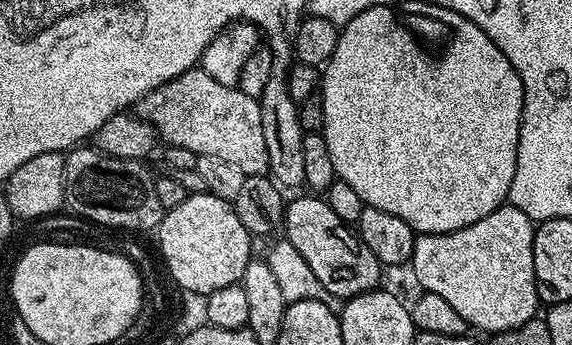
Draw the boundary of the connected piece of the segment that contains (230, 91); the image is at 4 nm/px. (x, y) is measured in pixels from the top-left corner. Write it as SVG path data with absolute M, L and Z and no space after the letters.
M201 68L187 70L181 76L164 82L140 98L138 117L154 126L164 143L205 156L217 156L237 168L244 176L263 176L268 173L269 148L265 148L265 128L261 128L260 99L245 96L238 86L217 84Z

